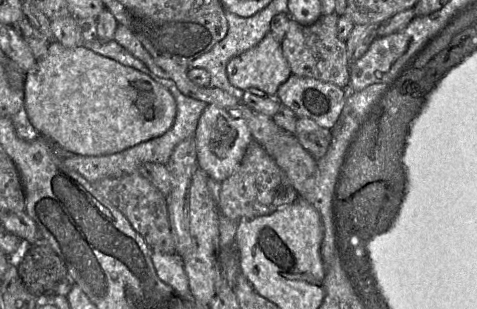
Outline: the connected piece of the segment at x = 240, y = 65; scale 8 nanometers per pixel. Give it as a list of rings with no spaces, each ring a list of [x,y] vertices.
[[[269,32],[256,46],[233,57],[227,64],[227,75],[230,83],[243,90],[261,96],[275,98],[279,86],[292,74],[284,56],[280,42]]]

